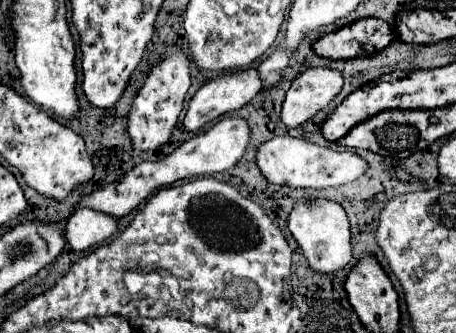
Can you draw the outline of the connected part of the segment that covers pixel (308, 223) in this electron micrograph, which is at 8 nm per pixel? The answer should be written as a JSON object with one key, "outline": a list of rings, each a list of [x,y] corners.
{"outline":[[[328,199],[298,203],[290,213],[288,229],[302,247],[310,269],[314,269],[316,273],[338,273],[352,261],[350,223],[342,205]]]}

